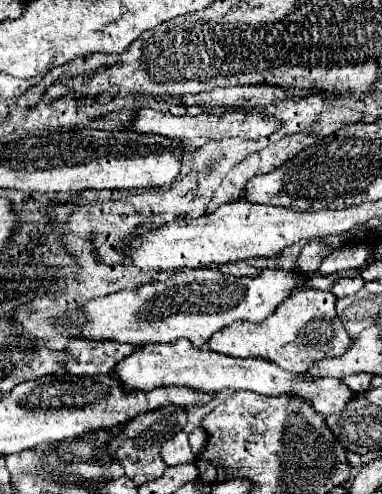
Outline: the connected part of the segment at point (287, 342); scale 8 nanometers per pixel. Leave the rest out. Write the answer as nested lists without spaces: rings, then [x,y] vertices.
[[[300,290],[288,296],[288,300],[284,300],[284,304],[280,304],[276,312],[268,316],[268,320],[260,324],[230,324],[228,328],[216,332],[206,344],[212,352],[222,352],[236,358],[260,356],[276,362],[288,372],[306,372],[320,362],[320,357],[343,355],[353,342],[342,322],[338,322],[334,304],[336,296],[332,292]]]

